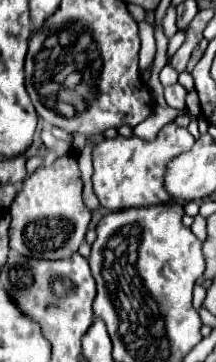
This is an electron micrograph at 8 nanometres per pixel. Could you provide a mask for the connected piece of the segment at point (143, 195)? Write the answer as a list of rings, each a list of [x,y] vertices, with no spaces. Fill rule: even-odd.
[[[174,121],[160,129],[158,137],[152,141],[144,141],[136,135],[132,137],[114,137],[102,141],[94,149],[94,193],[100,199],[100,205],[110,211],[122,211],[128,207],[142,207],[142,205],[158,205],[166,203],[170,195],[164,191],[164,173],[168,161],[174,155],[188,151],[194,145],[194,137],[186,127],[176,125]]]

